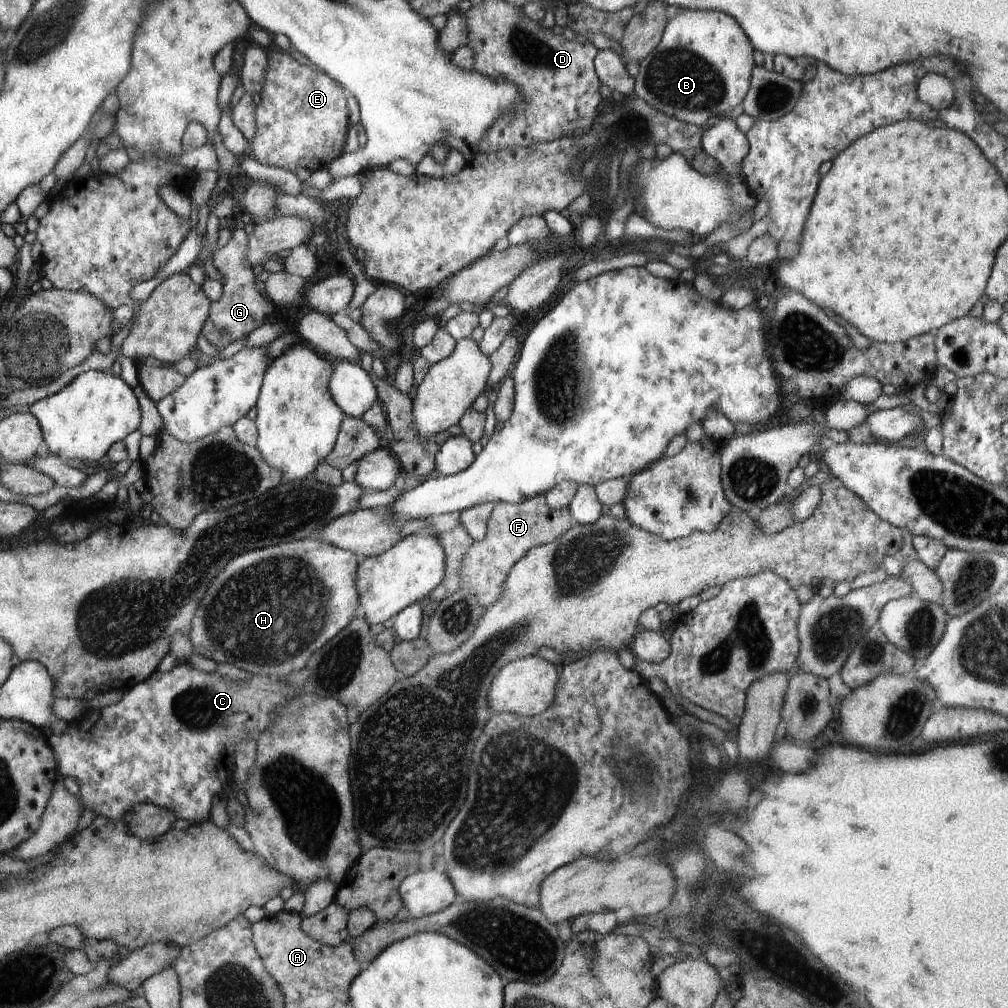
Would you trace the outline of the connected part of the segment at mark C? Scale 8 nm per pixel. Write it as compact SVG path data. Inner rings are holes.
M178 661L170 672L161 673L156 670L145 682L140 682L136 685L136 688L124 692L124 696L118 704L99 710L88 710L85 716L70 725L70 729L66 734L60 734L60 736L52 735L48 738L47 744L53 751L59 775L64 778L72 778L80 787L80 797L78 798L84 810L94 810L96 816L107 820L118 820L118 818L124 818L124 814L130 812L134 806L150 802L150 804L156 804L156 807L166 807L177 818L192 820L194 824L198 824L210 818L212 798L216 794L224 798L226 784L230 784L232 781L233 751L235 747L246 739L257 740L271 723L273 712L283 705L282 702L290 700L292 696L294 696L294 692L284 688L282 684L278 684L278 680L274 680L274 678L252 676L246 682L233 681L229 678L222 678L217 672L209 674L194 670L189 662Z

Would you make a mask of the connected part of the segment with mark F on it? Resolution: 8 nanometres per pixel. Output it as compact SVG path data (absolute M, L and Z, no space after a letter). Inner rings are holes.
M543 495L524 503L496 503L487 523L486 538L474 541L464 554L459 571L461 589L468 590L484 610L488 609L499 598L501 587L512 566L515 566L528 550L555 542L573 528L574 524L568 508L557 510L548 507Z

